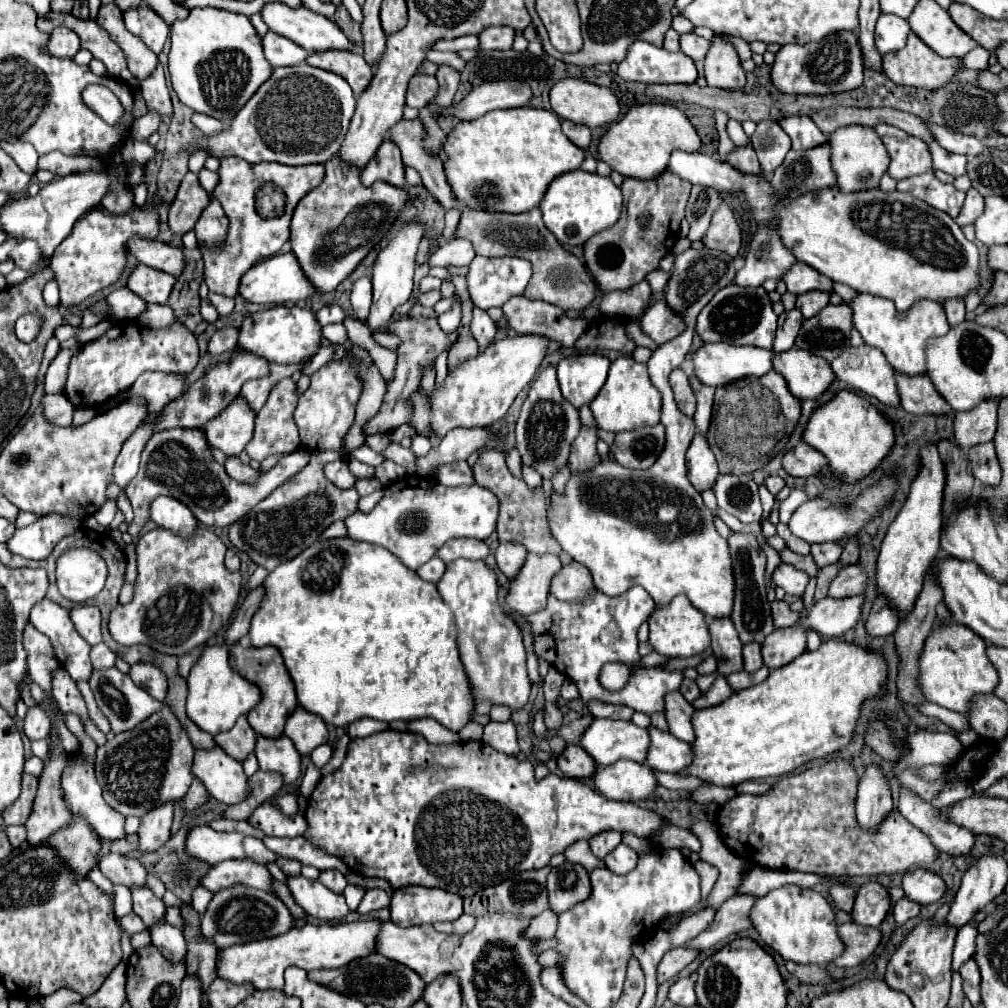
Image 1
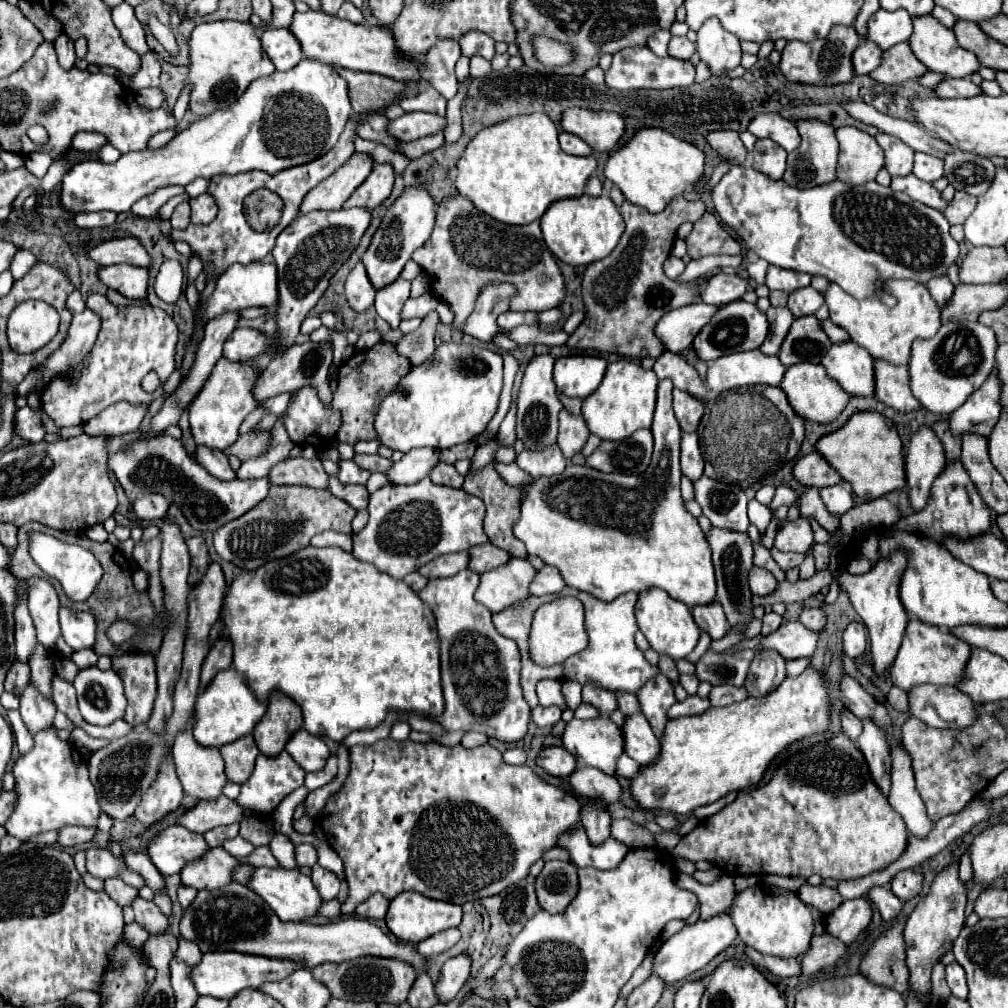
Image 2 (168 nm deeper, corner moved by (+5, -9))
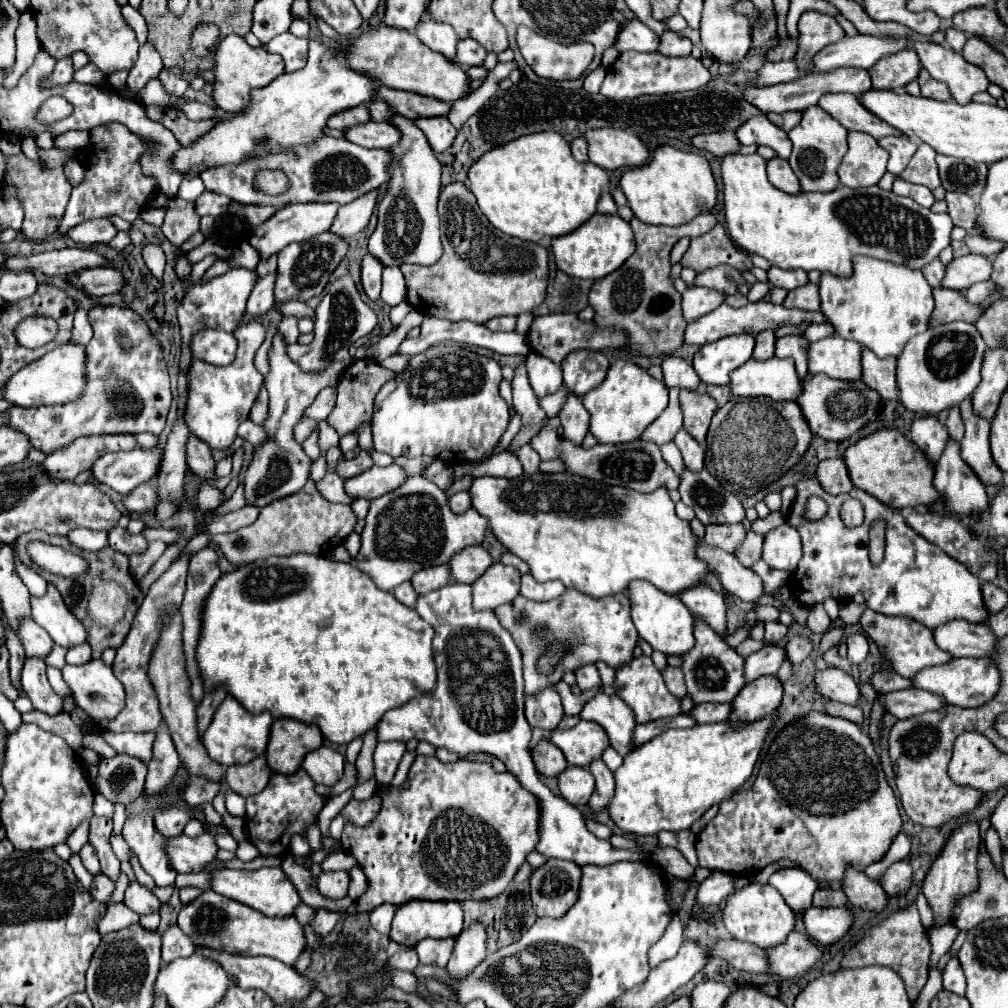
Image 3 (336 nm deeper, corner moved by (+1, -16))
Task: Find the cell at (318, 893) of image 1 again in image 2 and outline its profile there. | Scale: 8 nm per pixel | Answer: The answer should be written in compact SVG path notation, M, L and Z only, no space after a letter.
M255 867L249 883L247 883L265 903L277 913L281 921L305 921L307 917L317 915L321 905L321 897L311 883L311 877L303 875L299 869L283 869L283 867Z

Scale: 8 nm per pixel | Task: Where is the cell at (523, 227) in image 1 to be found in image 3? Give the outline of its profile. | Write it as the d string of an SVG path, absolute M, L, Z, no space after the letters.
M449 184L441 190L439 196L439 216L441 216L441 240L443 240L443 256L439 262L431 266L417 264L401 264L401 272L407 280L407 300L421 314L441 314L447 320L473 320L487 322L495 316L507 314L525 314L533 312L545 302L547 296L547 280L549 280L549 254L541 244L517 240L513 236L505 236L493 224L489 224L487 216L477 208L475 196L471 190L461 184Z

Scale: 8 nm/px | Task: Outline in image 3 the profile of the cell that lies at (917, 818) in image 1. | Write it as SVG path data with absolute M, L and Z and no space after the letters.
M839 668L819 670L815 674L815 682L817 682L817 692L823 694L827 700L837 700L841 704L851 704L851 706L859 704L861 698L859 686L847 672Z

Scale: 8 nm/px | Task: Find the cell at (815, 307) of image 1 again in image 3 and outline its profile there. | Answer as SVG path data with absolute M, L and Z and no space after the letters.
M807 284L805 288L795 288L785 298L783 306L805 312L819 312L819 288L815 284Z

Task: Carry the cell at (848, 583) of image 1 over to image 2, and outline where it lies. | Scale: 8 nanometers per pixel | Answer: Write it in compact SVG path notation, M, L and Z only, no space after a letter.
M805 609L799 615L799 623L803 623L811 631L821 631L825 627L825 613L821 609Z

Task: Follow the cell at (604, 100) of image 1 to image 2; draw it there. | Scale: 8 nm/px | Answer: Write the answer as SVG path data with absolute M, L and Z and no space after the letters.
M567 109L561 125L599 153L611 151L625 133L625 121L617 113L607 111L595 113L589 109Z

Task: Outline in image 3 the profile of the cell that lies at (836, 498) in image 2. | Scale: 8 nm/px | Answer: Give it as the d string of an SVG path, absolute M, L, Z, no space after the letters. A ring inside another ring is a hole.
M815 476L801 480L797 484L797 498L787 516L787 524L799 530L803 542L803 558L795 570L799 578L795 580L793 590L797 600L805 606L815 606L827 596L843 602L855 592L863 590L865 602L871 610L885 616L907 616L931 630L951 620L981 624L991 616L981 598L981 582L965 568L965 564L949 558L923 536L917 536L917 532L905 524L899 510L881 504L877 498L859 488L853 488L849 494L831 496L821 488L821 484L817 484ZM813 494L823 498L829 506L821 520L805 518L805 506ZM849 498L861 500L865 508L865 534L863 524L857 528L847 528L841 520L841 504ZM875 520L885 520L885 558L879 566L873 566L869 560L869 532Z

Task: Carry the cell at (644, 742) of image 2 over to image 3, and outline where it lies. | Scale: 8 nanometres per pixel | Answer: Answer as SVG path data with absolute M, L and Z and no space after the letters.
M599 692L583 706L579 718L601 724L611 740L611 746L621 756L627 756L633 750L633 734L637 722L633 710L621 698Z

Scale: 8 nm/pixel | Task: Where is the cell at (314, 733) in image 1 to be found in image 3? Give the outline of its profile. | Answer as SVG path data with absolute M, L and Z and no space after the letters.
M321 746L315 752L309 752L301 764L301 768L317 784L325 784L325 786L333 786L341 778L343 766L345 766L345 756L329 746Z

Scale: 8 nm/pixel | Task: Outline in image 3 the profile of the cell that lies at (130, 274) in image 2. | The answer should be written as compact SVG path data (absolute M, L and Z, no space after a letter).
M91 268L81 274L71 274L69 278L77 288L93 296L107 296L117 294L125 286L125 276L117 268Z

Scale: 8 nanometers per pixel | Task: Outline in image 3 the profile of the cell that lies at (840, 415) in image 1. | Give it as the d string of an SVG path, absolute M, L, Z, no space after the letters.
M877 430L857 440L843 452L843 460L847 464L853 486L875 496L879 502L889 504L889 508L917 508L929 506L937 500L937 490L933 488L933 466L899 430Z

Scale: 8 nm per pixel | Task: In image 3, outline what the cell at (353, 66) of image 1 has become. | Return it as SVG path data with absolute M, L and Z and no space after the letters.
M379 86L375 90L375 100L387 102L393 110L397 110L403 118L409 118L409 120L421 118L421 116L447 116L451 108L449 102L441 102L413 92L393 90L387 86Z

